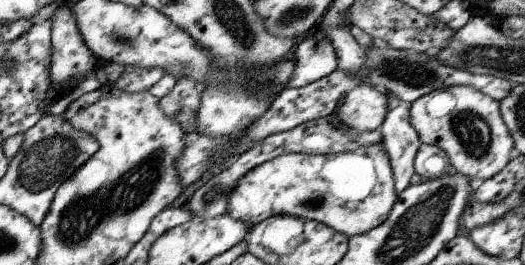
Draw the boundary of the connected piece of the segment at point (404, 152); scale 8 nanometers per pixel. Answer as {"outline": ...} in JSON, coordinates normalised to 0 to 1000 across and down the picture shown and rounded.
{"outline":[[[750,358],[737,366],[739,419],[718,494],[728,509],[728,547],[743,600],[749,706],[758,736],[781,698],[781,672],[789,657],[787,604],[802,536],[781,472],[781,392]]]}

